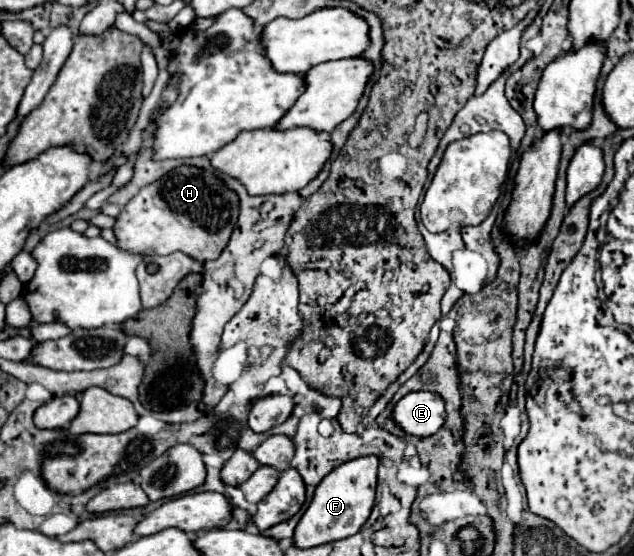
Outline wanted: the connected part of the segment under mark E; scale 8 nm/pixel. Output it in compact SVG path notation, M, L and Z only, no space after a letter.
M411 392L395 404L391 420L405 434L419 438L431 436L445 422L443 398L439 398L439 394L433 392Z

